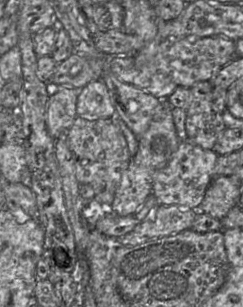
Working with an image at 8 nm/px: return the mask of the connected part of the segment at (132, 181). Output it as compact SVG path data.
M167 100L156 109L156 114L147 131L138 138L138 151L132 157L127 170L124 172L121 183L110 205L110 212L118 216L134 215L146 199L153 194L153 175L163 168L179 147L180 138L172 116L172 107Z

